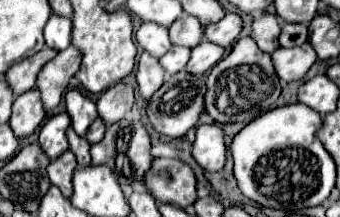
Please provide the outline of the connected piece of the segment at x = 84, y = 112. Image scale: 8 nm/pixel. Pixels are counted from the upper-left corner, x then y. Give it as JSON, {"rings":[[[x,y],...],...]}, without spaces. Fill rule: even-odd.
{"rings":[[[77,89],[67,91],[65,103],[67,103],[67,113],[71,117],[71,127],[75,129],[77,135],[85,135],[89,125],[97,117],[95,103],[89,97],[85,97],[81,91],[77,91]]]}

